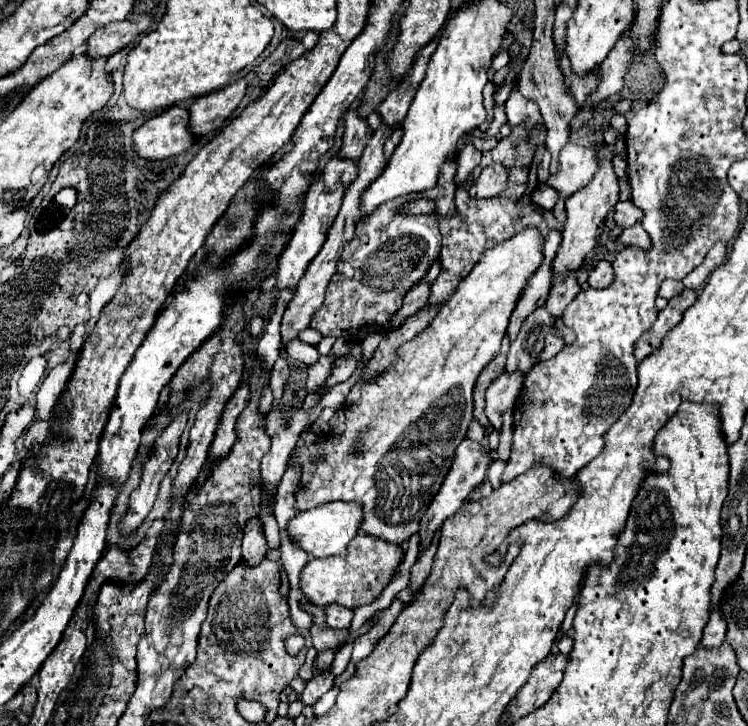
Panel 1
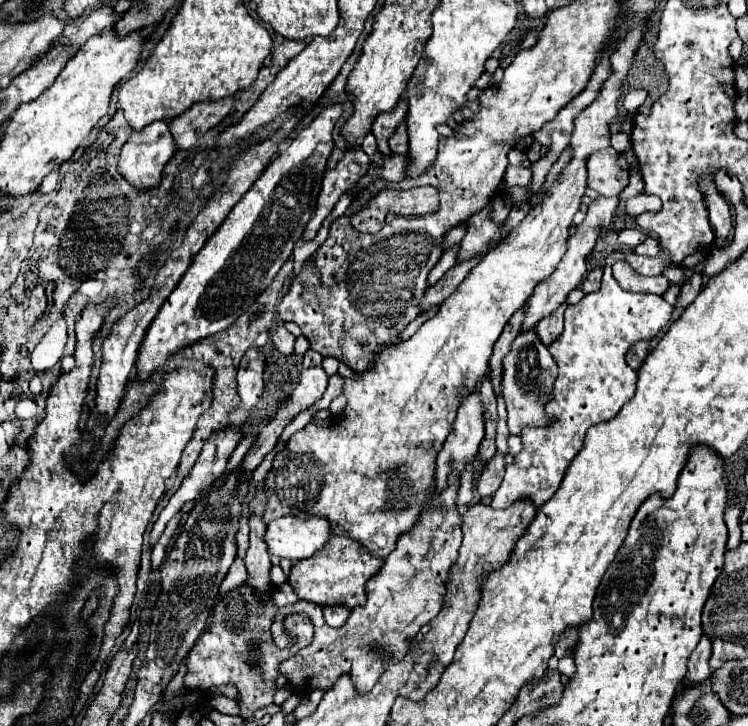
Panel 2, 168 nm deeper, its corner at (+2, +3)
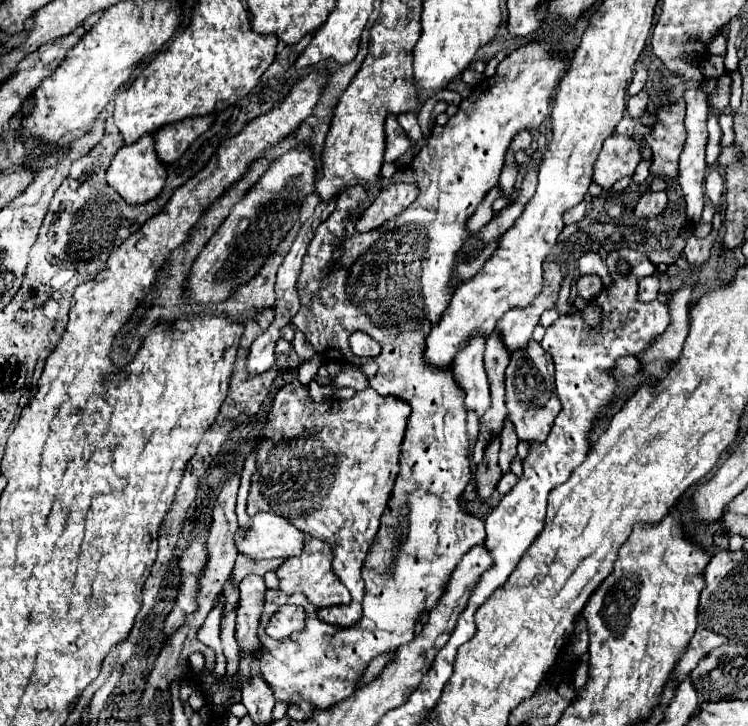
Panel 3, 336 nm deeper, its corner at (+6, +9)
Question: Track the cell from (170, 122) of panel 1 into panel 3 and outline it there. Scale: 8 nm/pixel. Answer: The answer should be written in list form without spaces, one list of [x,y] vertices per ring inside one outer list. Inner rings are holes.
[[[142,135],[142,139],[138,139],[138,143],[132,145],[124,145],[112,159],[110,167],[108,167],[108,175],[106,181],[110,183],[110,187],[120,193],[126,203],[146,203],[150,199],[154,199],[166,181],[166,167],[162,167],[162,163],[158,163],[158,155],[154,155],[154,137],[152,135]]]

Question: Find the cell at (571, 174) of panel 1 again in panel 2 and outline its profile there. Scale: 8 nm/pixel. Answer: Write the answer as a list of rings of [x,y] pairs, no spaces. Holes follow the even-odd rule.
[[[612,147],[590,155],[588,187],[604,197],[620,195],[630,179],[630,163],[622,151]]]

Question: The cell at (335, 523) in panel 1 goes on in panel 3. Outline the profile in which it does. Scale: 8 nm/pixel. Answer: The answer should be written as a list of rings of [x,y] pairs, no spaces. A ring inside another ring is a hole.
[[[256,513],[248,529],[236,531],[236,549],[250,559],[288,559],[302,553],[304,533],[284,517],[274,513]]]

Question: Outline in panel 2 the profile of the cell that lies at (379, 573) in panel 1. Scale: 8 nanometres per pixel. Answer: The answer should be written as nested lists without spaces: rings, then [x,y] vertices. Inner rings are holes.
[[[336,535],[322,549],[318,549],[314,557],[296,561],[288,575],[288,583],[292,585],[298,599],[314,601],[322,607],[324,605],[344,605],[344,607],[354,609],[366,603],[364,583],[370,579],[374,571],[380,569],[380,565],[382,565],[382,559],[376,559],[374,555],[366,553],[366,549],[358,545],[358,541]]]

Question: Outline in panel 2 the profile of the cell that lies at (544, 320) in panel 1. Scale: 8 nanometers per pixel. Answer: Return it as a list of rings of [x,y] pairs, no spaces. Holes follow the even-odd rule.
[[[520,333],[514,341],[510,353],[504,357],[504,377],[502,377],[502,397],[508,407],[508,429],[512,435],[520,435],[526,427],[550,427],[550,417],[544,413],[544,405],[550,401],[554,391],[554,381],[558,375],[556,361],[548,349],[540,343],[536,333]]]

